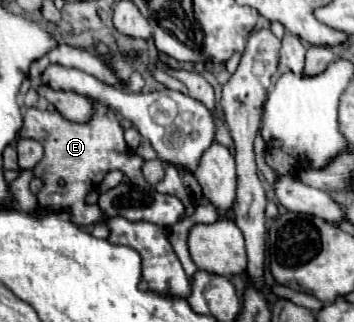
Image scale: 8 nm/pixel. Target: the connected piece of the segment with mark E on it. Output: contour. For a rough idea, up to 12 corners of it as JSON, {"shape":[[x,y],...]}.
{"shape":[[97,101],[85,125],[23,109],[21,137],[45,147],[33,173],[43,207],[101,221],[85,199],[109,171],[139,187],[143,159]]}

